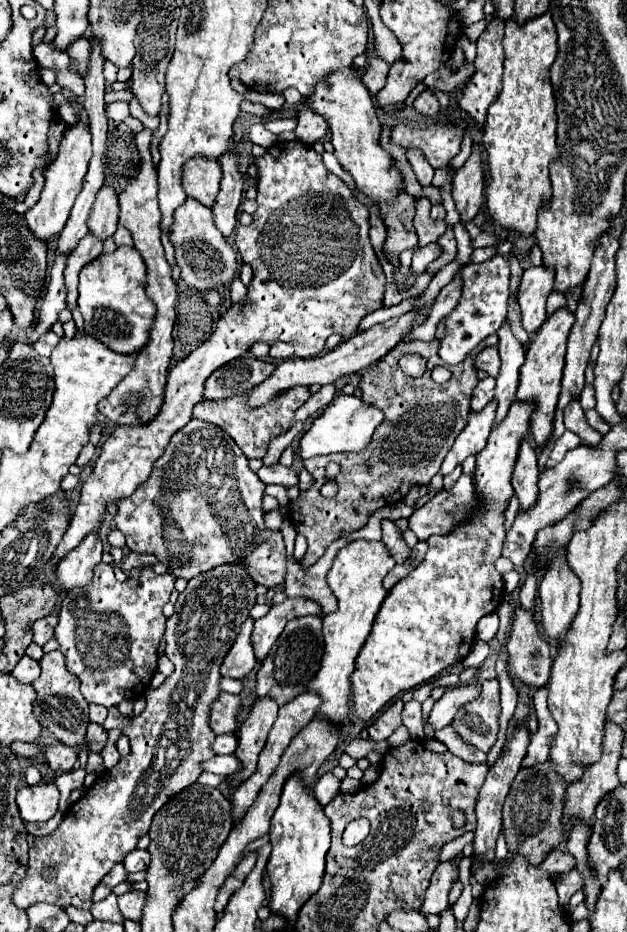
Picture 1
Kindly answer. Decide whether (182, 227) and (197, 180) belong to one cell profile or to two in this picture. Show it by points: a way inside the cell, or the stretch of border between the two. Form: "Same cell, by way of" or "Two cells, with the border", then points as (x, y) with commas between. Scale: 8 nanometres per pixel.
Two cells, with the border (188, 196), (194, 197), (195, 199), (197, 199), (197, 201), (203, 203), (203, 205), (206, 205), (207, 207), (211, 208)

